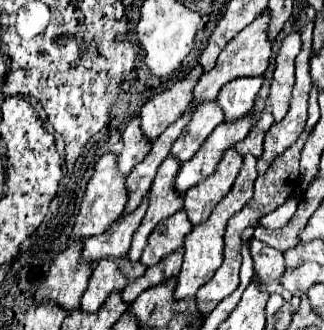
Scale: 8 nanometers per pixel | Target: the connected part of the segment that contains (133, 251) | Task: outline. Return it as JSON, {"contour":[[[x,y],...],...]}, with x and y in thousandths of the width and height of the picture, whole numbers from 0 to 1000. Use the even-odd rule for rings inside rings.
{"contour":[[[519,473],[488,509],[488,527],[481,527],[481,539],[463,564],[463,582],[451,588],[457,636],[451,636],[426,697],[414,703],[407,745],[401,745],[401,764],[395,764],[395,788],[407,800],[426,794],[475,685],[488,673],[512,667],[519,655],[543,648],[562,630],[562,594],[543,594],[543,582],[531,582],[531,533],[549,521],[549,509],[556,509],[556,491],[531,485],[531,473]]]}

